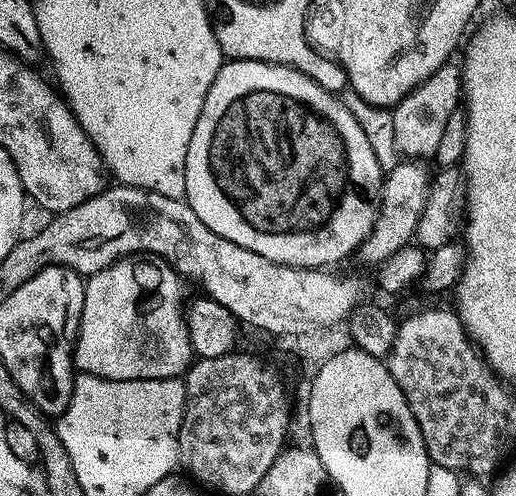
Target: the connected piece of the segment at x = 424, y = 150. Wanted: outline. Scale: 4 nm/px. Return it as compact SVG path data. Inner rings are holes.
M447 62L439 72L433 72L427 80L416 85L412 91L392 108L392 126L396 138L396 150L402 158L433 157L448 118L459 111L462 96L462 69L457 63Z

